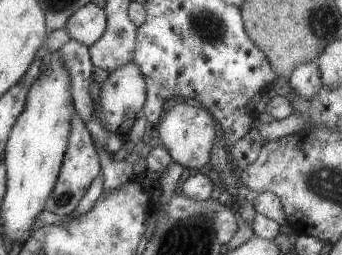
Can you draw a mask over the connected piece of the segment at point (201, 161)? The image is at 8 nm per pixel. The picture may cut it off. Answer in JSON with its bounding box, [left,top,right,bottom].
[157,103,216,169]

